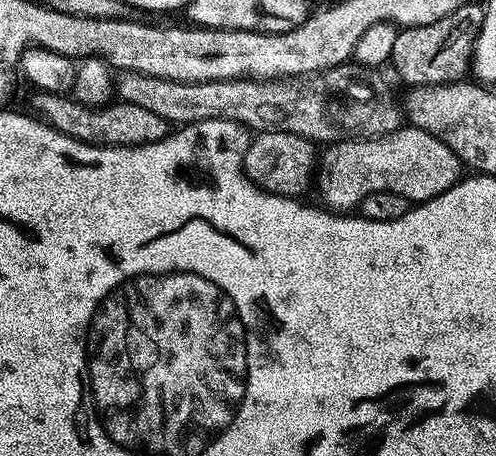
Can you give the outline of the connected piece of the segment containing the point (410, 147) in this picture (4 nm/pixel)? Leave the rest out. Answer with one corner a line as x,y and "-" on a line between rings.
404,125
388,135
379,135
376,139
344,139
342,143
333,143
322,152
317,163
317,187
323,198
322,206
335,213
351,213
363,204
369,193
392,191
401,193
401,197
410,199
418,205
426,199
438,199
445,189
449,189
461,178
459,158
435,135
414,125

